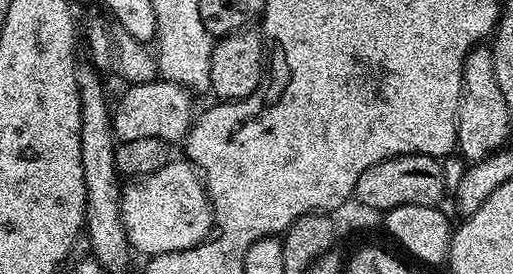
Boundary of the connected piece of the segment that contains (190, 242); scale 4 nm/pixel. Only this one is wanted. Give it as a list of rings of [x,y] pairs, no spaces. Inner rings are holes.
[[[171,160],[156,172],[135,177],[134,186],[121,187],[122,227],[126,229],[127,243],[133,249],[135,246],[142,256],[191,250],[207,241],[211,233],[211,203],[194,168],[187,161],[181,161]]]

